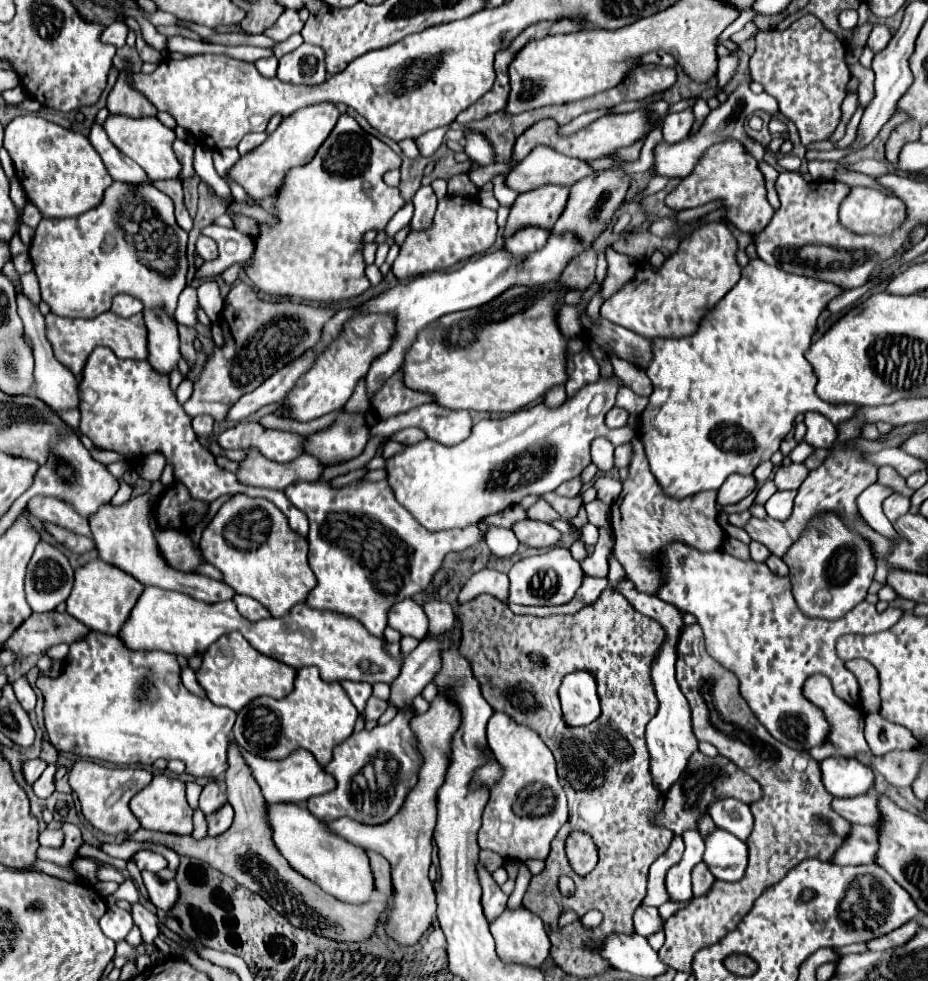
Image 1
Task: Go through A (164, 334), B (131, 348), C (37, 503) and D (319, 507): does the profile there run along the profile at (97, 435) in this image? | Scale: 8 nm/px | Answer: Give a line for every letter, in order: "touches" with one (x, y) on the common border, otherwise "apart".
A: touches (155, 369)
B: touches (114, 355)
C: apart
D: touches (300, 511)

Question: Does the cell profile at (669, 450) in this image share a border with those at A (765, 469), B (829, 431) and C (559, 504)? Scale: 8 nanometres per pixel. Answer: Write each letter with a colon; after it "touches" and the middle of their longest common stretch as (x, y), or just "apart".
A: touches (758, 464)
B: touches (823, 414)
C: apart

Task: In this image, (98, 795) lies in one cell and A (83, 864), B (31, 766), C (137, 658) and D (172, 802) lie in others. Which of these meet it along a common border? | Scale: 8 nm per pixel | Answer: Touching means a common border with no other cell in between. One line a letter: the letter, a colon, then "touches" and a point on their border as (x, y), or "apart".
A: apart
B: apart
C: touches (110, 765)
D: touches (133, 797)

